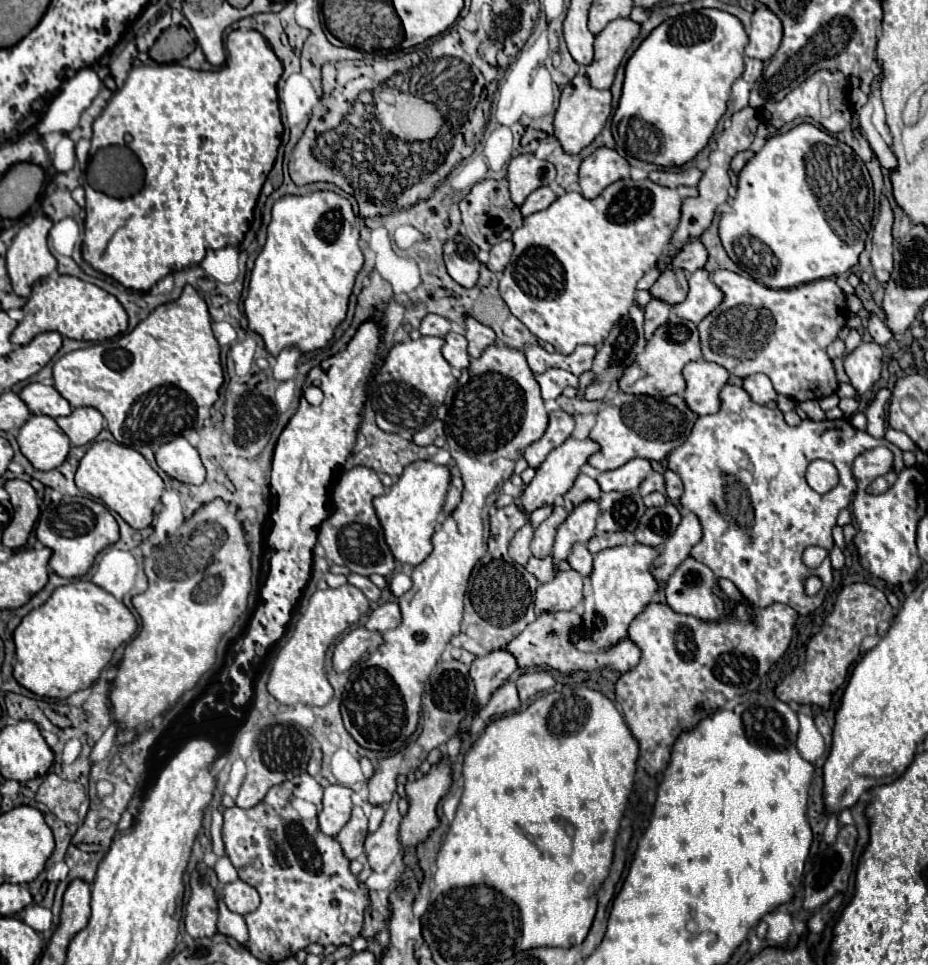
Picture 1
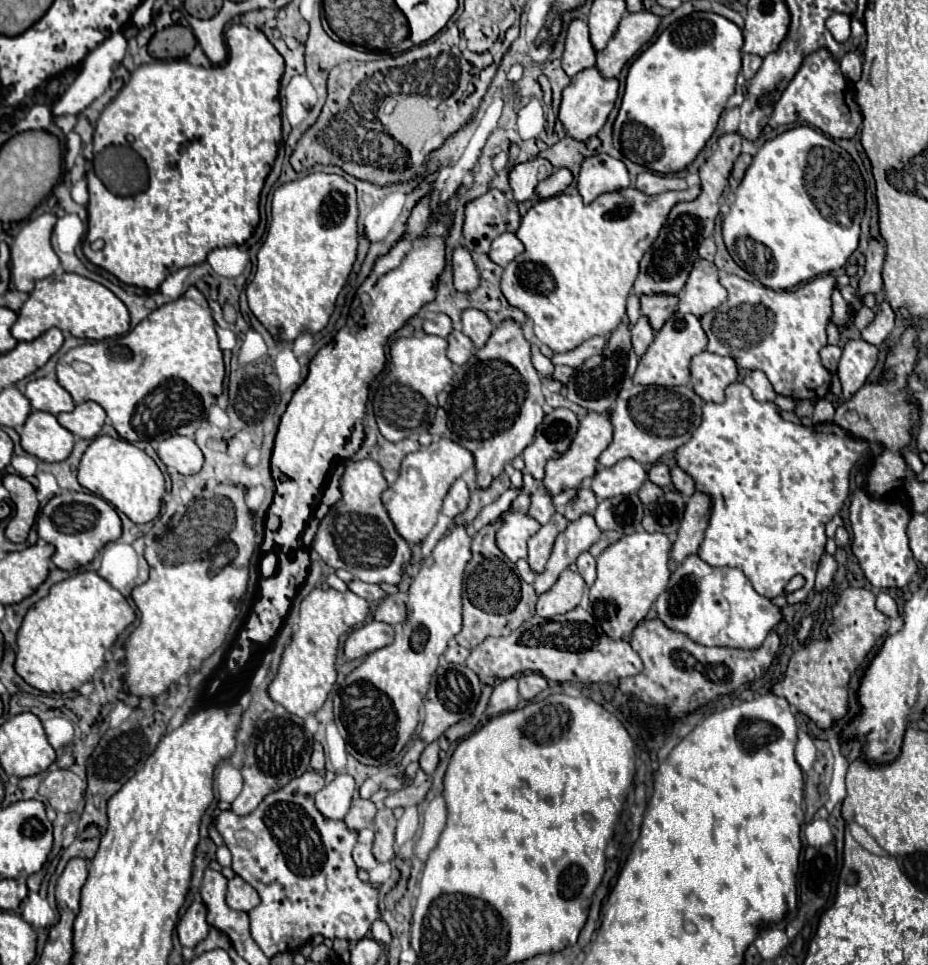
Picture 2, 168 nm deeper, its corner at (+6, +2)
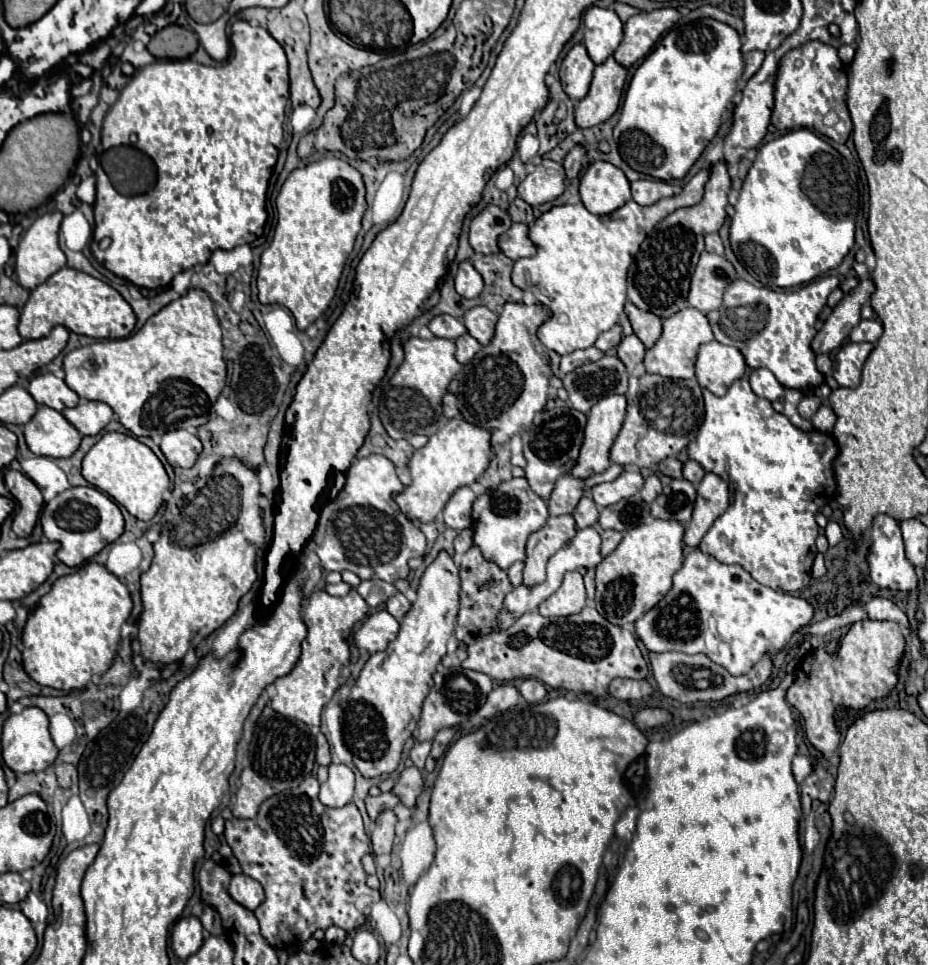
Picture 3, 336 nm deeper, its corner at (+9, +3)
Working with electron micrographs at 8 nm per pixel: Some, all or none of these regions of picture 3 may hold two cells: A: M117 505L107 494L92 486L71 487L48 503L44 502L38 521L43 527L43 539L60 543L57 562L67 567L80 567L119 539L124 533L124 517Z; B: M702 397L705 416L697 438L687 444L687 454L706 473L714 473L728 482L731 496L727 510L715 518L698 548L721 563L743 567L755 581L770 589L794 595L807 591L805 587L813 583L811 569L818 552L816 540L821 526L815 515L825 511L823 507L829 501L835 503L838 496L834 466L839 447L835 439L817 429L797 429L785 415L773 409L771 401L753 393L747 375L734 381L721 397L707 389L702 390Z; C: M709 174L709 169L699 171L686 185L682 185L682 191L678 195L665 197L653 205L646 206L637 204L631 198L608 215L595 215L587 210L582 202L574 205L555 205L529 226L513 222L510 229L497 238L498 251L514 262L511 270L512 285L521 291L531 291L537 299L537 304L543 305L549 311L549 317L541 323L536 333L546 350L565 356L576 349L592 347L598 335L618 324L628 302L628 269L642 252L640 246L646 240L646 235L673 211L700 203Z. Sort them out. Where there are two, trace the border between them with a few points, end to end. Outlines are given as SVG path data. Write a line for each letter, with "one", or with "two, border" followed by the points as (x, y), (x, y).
A: one
B: one
C: two, border (528, 226), (527, 236), (535, 248), (535, 253), (530, 257), (518, 258), (514, 262)

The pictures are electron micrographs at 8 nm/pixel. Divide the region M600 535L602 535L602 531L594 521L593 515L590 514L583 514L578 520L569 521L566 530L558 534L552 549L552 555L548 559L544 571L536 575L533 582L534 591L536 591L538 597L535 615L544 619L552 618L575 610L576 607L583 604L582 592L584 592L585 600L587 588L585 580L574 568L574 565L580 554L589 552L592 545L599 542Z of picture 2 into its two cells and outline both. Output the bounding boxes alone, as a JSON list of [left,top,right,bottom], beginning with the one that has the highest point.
[[533,514,602,596],[535,568,587,619]]

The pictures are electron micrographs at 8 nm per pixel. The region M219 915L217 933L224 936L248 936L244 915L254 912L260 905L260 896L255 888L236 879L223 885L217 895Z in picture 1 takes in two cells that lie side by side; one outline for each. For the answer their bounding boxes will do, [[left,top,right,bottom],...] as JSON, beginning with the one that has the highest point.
[[220,879,260,916],[217,894,248,936]]

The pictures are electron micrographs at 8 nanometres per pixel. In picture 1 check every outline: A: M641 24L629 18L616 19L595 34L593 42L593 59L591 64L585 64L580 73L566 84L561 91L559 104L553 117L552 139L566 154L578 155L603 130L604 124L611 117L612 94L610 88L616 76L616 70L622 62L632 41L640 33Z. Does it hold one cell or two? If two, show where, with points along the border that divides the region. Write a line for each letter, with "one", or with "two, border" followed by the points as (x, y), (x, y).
A: two, border (582, 70), (582, 73), (594, 87), (609, 89)

